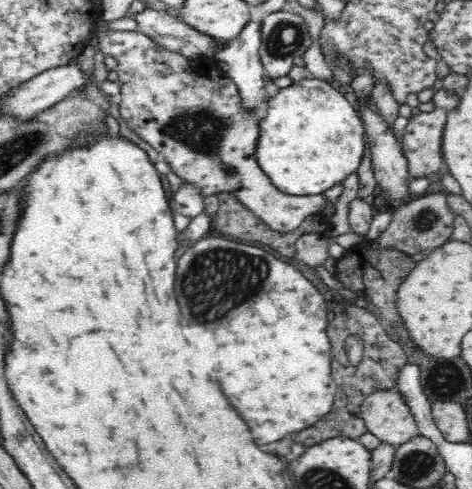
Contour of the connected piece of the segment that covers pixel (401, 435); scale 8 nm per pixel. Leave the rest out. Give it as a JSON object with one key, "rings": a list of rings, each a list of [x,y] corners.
{"rings":[[[377,390],[369,394],[360,405],[360,416],[363,418],[367,431],[379,438],[380,443],[391,445],[396,449],[419,436],[413,412],[403,402],[399,392]]]}

